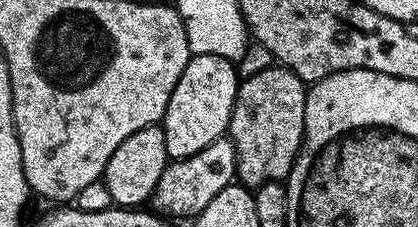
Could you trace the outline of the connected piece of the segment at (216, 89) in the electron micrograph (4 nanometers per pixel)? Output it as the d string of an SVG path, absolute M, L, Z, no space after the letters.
M196 53L191 56L185 71L181 71L181 79L177 79L177 87L173 87L173 95L169 95L169 107L165 107L161 122L168 158L197 155L197 151L227 133L241 80L235 69L236 66L221 55Z

